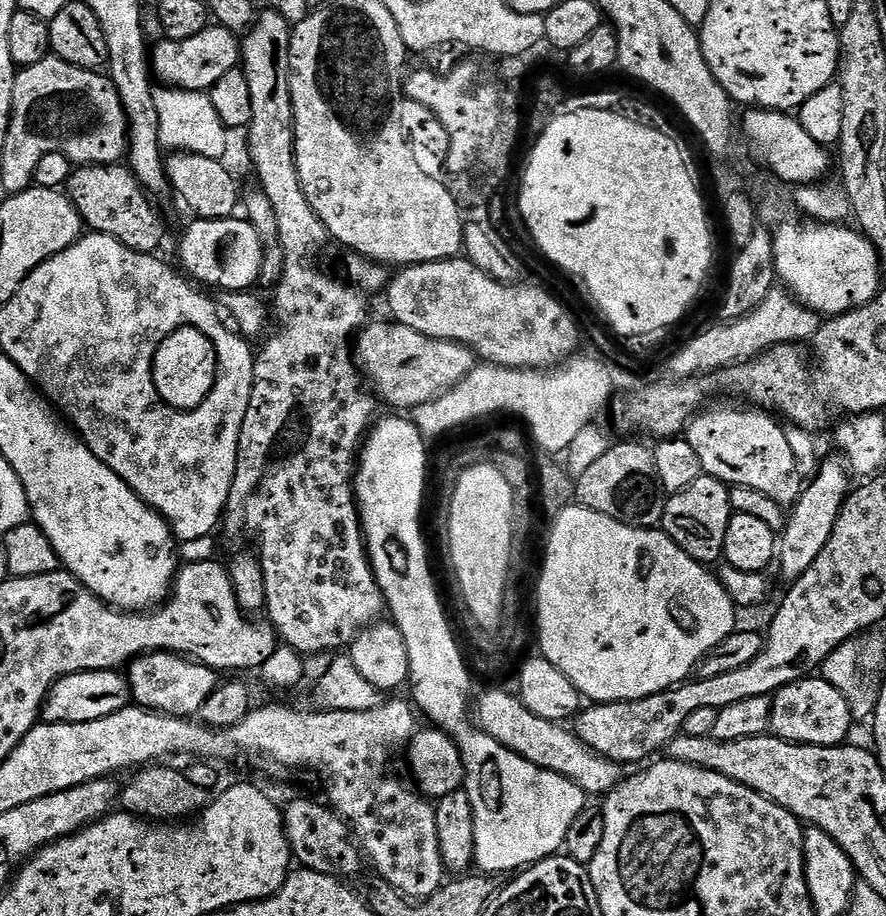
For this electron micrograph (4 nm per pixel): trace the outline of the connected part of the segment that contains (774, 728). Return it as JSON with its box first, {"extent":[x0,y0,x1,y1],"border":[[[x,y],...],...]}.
{"extent":[770,678,852,748],"border":[[[822,678],[799,680],[790,686],[779,688],[772,696],[770,732],[780,740],[789,740],[791,744],[838,748],[847,741],[844,739],[852,727],[852,711],[846,698],[842,698],[842,694],[838,694],[838,690],[834,690],[834,686]]]}

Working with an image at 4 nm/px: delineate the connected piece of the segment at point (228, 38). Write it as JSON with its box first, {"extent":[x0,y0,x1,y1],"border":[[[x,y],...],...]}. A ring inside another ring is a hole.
{"extent":[150,26,242,92],"border":[[[209,26],[202,30],[202,34],[194,34],[194,38],[161,39],[159,43],[150,52],[150,68],[155,79],[161,85],[181,88],[187,92],[207,92],[214,86],[214,82],[218,82],[218,78],[233,71],[242,60],[242,44],[238,36],[219,26]]]}

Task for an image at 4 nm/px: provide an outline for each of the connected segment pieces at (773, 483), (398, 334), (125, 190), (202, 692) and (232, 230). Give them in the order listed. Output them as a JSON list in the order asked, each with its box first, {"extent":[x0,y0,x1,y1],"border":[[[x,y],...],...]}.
[{"extent":[686,408,802,509],"border":[[[716,408],[708,411],[693,416],[686,429],[686,439],[698,453],[703,475],[718,478],[729,486],[737,484],[762,490],[766,498],[774,498],[781,508],[791,509],[800,499],[802,477],[781,421],[764,410],[739,412],[736,408]]]},{"extent":[354,323,478,409],"border":[[[369,323],[355,337],[354,356],[363,375],[374,385],[375,395],[392,407],[389,409],[421,408],[426,402],[436,399],[458,382],[462,382],[462,378],[466,378],[466,374],[470,374],[478,363],[476,353],[466,346],[452,340],[430,338],[410,326],[387,323]]]},{"extent":[66,163,164,253],"border":[[[89,163],[73,171],[66,185],[66,195],[78,210],[81,220],[93,233],[112,236],[135,252],[159,253],[164,240],[164,224],[153,197],[145,192],[131,168],[120,164]]]},{"extent":[126,652,218,718],"border":[[[146,652],[127,665],[126,679],[133,701],[139,707],[147,708],[149,712],[161,712],[164,716],[192,718],[202,710],[202,702],[214,694],[218,673],[179,652]]]},{"extent":[180,218,266,293],"border":[[[196,218],[191,222],[193,224],[185,230],[184,237],[180,240],[180,260],[185,268],[183,271],[197,285],[207,286],[209,289],[224,288],[225,293],[249,291],[260,279],[266,247],[258,230],[254,230],[254,226],[244,218],[227,220]]]}]

